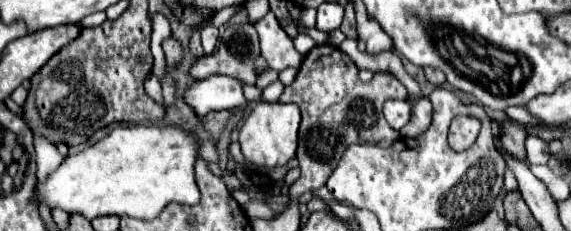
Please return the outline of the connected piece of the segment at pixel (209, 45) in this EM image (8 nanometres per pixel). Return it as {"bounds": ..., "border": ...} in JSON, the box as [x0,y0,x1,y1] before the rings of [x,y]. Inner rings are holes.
{"bounds":[200,27,218,55],"border":[[[204,27],[200,33],[202,33],[202,47],[204,47],[204,53],[206,53],[206,55],[214,53],[216,43],[218,43],[218,29],[216,29],[216,27]]]}

